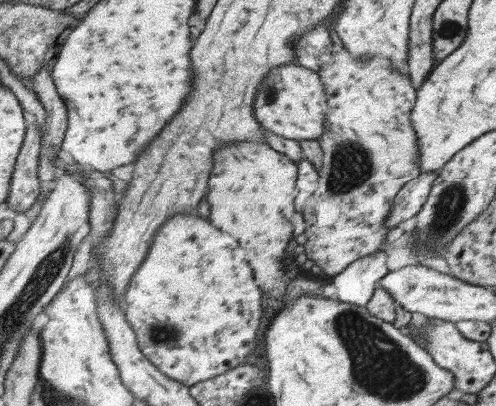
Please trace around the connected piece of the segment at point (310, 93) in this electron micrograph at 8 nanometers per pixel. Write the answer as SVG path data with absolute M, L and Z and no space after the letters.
M287 63L273 67L261 81L254 96L253 112L262 128L286 139L318 140L325 130L326 104L317 71Z

